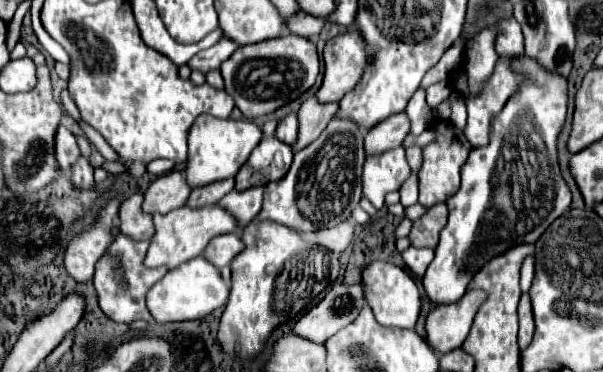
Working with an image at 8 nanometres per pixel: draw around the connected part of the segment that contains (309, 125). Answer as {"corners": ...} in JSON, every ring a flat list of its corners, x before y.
{"corners":[[317,96,307,98,299,108,299,140,295,142,295,146,301,150,313,140,317,140,317,136,327,128,337,110,339,110,337,102,323,104,317,100]]}

